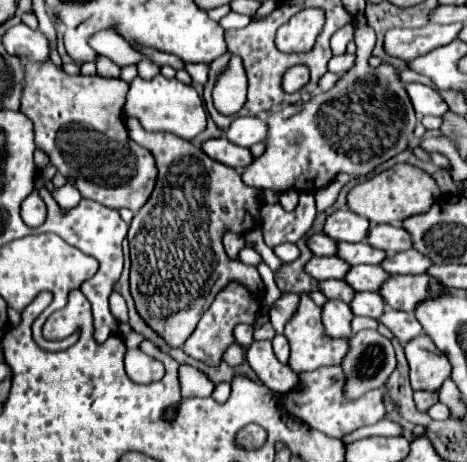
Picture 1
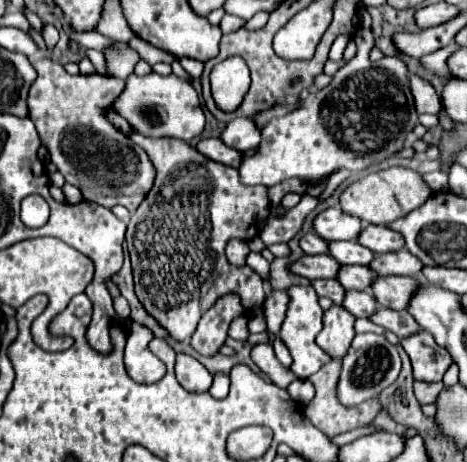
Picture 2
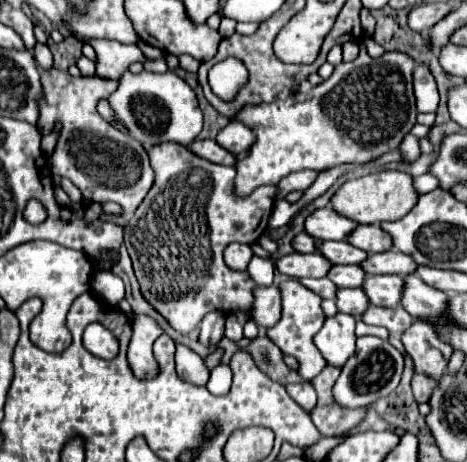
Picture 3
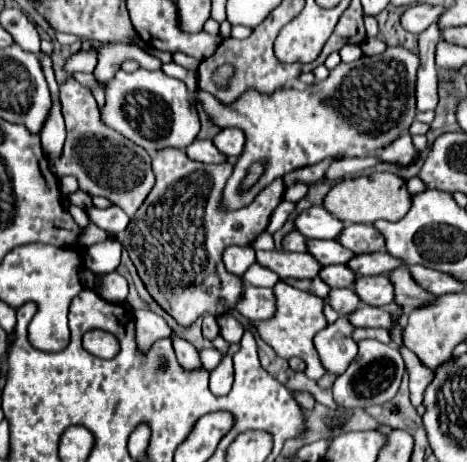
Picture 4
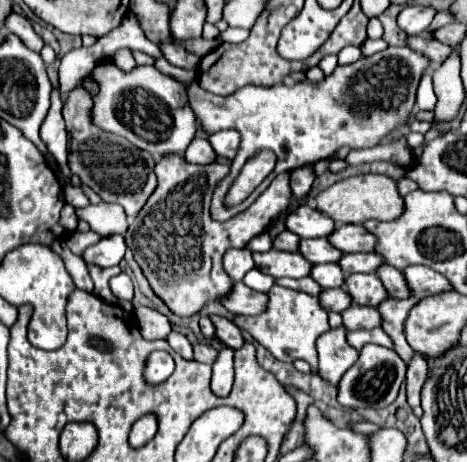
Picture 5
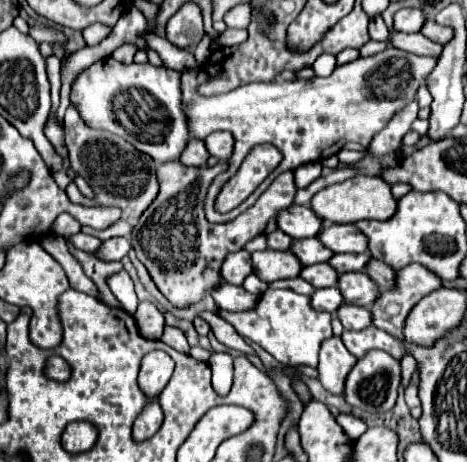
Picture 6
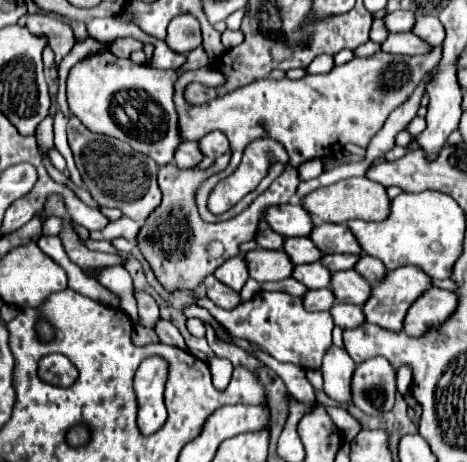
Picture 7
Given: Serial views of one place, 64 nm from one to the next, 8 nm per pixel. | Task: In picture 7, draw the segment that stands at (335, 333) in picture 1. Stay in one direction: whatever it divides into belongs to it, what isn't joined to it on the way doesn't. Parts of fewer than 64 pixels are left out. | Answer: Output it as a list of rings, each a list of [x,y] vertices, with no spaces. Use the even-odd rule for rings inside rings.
[[[332,344],[326,350],[320,372],[324,378],[324,392],[332,400],[352,404],[352,396],[348,396],[348,380],[352,380],[352,368],[356,368],[356,364],[344,348]]]

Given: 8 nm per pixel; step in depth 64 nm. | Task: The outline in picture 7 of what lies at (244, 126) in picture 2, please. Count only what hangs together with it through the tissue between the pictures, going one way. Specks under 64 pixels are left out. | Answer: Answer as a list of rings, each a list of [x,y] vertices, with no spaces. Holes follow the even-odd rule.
[[[210,132],[208,136],[204,136],[200,142],[200,150],[204,150],[204,156],[208,156],[208,158],[218,158],[218,156],[222,156],[222,154],[228,154],[230,152],[230,142],[228,142],[228,138],[226,138],[226,134],[224,132]]]

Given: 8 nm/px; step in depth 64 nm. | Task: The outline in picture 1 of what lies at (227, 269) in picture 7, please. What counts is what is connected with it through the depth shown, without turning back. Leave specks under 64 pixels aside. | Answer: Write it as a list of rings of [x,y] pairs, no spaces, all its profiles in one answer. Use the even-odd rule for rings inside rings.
[[[224,232],[224,236],[222,236],[222,244],[224,244],[224,250],[228,252],[228,256],[230,256],[232,260],[236,260],[240,248],[246,246],[244,238],[242,238],[240,234],[236,234],[236,232]]]

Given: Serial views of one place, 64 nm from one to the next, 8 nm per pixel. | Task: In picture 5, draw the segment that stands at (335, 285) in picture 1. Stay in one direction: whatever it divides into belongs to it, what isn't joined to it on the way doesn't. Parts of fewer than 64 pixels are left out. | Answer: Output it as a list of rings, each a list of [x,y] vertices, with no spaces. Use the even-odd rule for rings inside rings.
[[[280,278],[280,280],[276,280],[278,284],[282,284],[282,286],[288,286],[288,288],[294,288],[294,290],[304,290],[304,292],[308,292],[308,294],[314,294],[314,296],[318,296],[318,294],[322,294],[322,286],[314,280],[314,278],[300,278],[300,280],[292,280],[292,278]]]

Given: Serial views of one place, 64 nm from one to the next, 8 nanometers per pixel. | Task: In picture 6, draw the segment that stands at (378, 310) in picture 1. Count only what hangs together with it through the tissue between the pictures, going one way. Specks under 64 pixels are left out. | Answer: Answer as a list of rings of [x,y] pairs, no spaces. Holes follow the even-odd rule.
[[[336,286],[334,288],[316,290],[314,296],[312,296],[312,306],[316,310],[326,310],[330,314],[334,314],[342,304],[344,304],[344,296],[342,296],[342,292]]]

